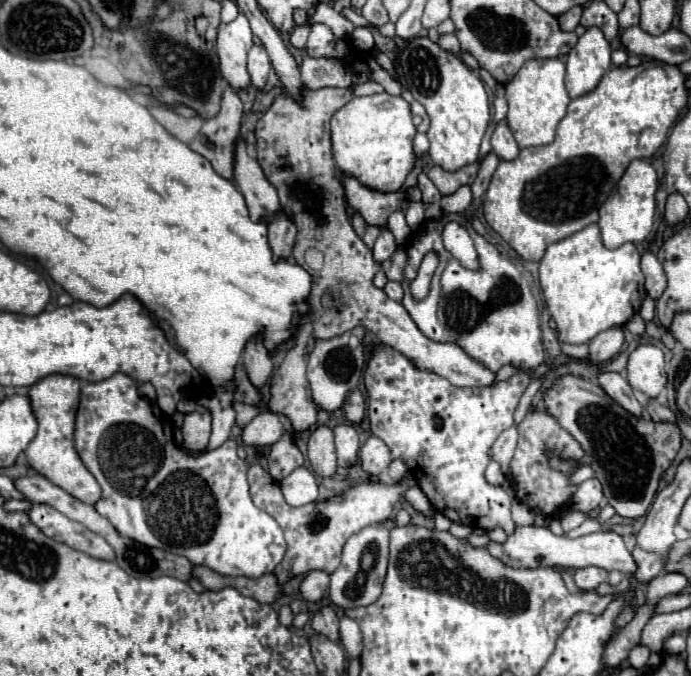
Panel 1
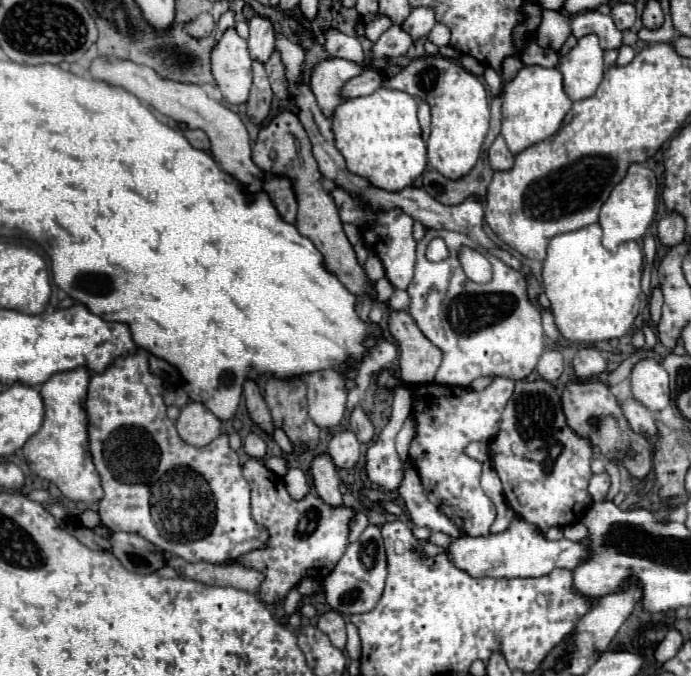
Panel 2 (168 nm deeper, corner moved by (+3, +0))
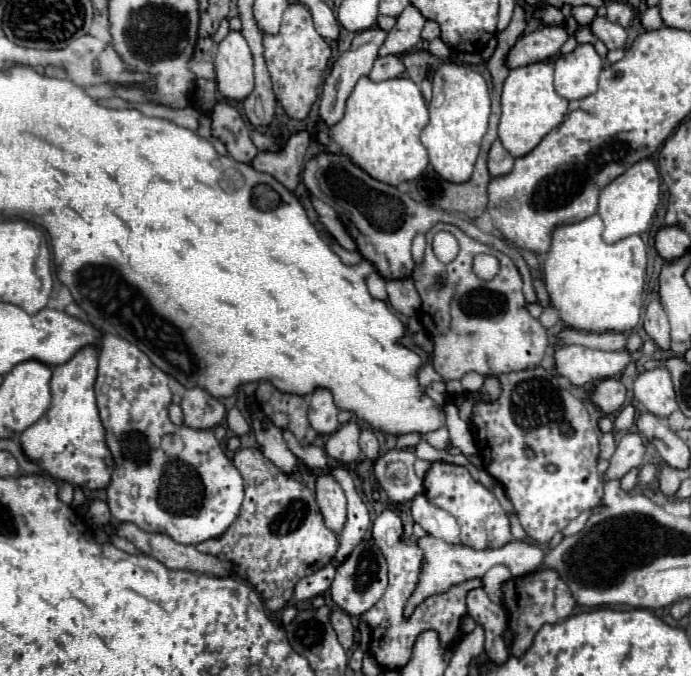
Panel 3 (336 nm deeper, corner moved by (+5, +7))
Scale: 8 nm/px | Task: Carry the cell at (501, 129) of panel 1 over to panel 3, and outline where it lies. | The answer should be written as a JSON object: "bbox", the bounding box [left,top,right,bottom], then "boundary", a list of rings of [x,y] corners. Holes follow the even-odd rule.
{"bbox":[488,140,514,178],"boundary":[[[496,140],[492,144],[492,148],[490,148],[490,154],[488,154],[488,170],[490,170],[490,176],[492,178],[504,176],[512,168],[514,168],[514,158],[504,150],[504,146],[500,144],[500,140]]]}

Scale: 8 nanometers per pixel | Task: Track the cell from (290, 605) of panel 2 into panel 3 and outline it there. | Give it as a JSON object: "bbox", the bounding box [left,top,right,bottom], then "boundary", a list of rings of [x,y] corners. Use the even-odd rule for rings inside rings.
{"bbox":[294,564,336,600],"boundary":[[[326,564],[324,568],[320,568],[318,572],[302,578],[298,584],[296,584],[296,590],[294,590],[294,598],[296,600],[310,600],[322,592],[326,592],[334,580],[334,572],[336,568],[332,564]]]}

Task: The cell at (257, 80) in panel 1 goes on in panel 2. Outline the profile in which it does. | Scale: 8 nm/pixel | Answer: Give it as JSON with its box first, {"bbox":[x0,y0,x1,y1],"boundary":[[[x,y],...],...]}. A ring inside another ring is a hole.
{"bbox":[248,15,274,63],"boundary":[[[254,15],[250,19],[250,37],[248,37],[248,51],[252,61],[268,63],[270,55],[274,53],[274,27],[268,19]]]}

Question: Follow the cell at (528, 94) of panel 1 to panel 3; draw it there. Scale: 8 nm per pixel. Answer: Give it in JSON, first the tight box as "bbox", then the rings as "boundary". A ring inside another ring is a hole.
{"bbox":[498,62,568,158],"boundary":[[[536,62],[522,68],[514,68],[510,70],[502,88],[502,116],[498,124],[498,138],[514,158],[522,158],[532,152],[540,144],[540,140],[564,120],[566,114],[568,100],[558,96],[554,90],[552,64]]]}

